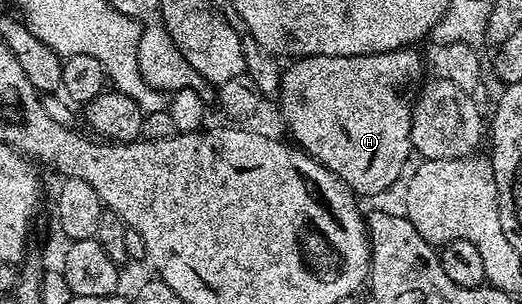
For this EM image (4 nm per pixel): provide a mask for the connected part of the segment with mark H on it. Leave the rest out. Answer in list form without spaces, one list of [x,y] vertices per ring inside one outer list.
[[[409,46],[407,48],[399,48],[393,52],[362,54],[361,56],[301,56],[293,59],[291,63],[289,63],[292,65],[290,65],[289,68],[285,67],[280,73],[280,90],[278,95],[280,116],[284,119],[284,124],[288,127],[289,134],[293,136],[291,139],[294,141],[295,147],[299,148],[302,152],[308,153],[313,160],[317,160],[324,168],[329,168],[346,187],[352,189],[357,197],[376,196],[379,192],[386,191],[400,175],[402,175],[401,177],[405,175],[404,167],[408,164],[408,156],[411,157],[413,155],[413,150],[412,106],[410,96],[407,96],[404,91],[406,91],[412,83],[415,85],[417,81],[425,75],[425,73],[423,74],[424,60],[416,51],[417,49],[415,47]]]

